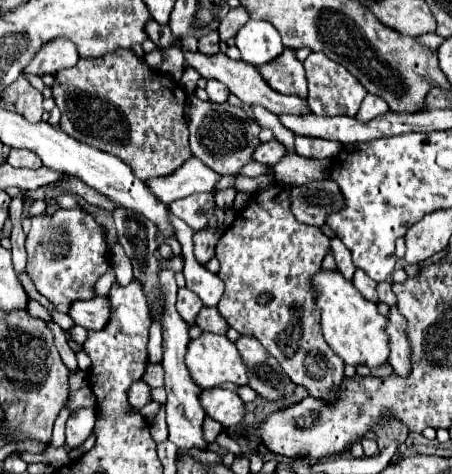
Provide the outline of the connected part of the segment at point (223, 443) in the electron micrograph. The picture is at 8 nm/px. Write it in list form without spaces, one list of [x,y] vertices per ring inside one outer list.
[[[225,431],[216,437],[216,442],[224,449],[227,449],[227,452],[233,453],[235,456],[242,454],[242,450],[236,440],[231,438]]]

